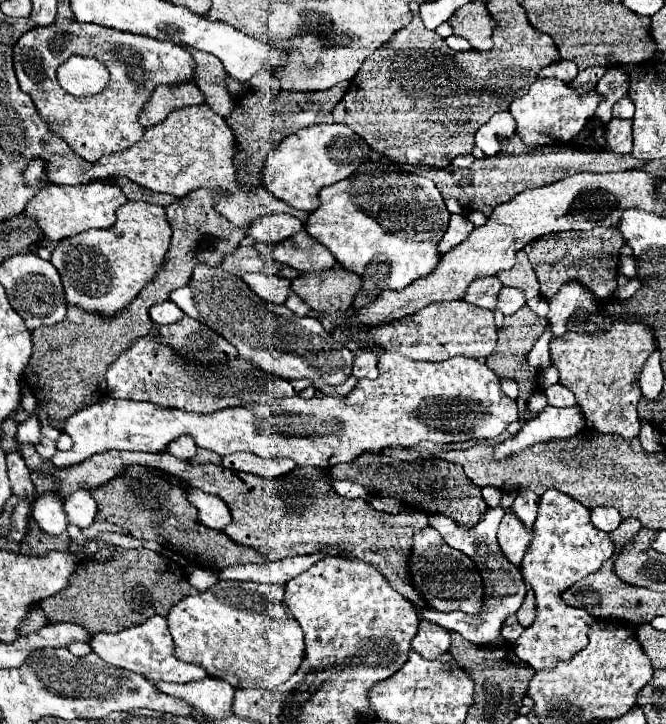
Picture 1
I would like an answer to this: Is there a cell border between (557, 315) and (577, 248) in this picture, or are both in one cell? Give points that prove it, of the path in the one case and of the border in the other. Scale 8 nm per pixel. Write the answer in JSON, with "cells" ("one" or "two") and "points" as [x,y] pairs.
{"cells":"two","points":[[547,300],[555,297],[568,281],[580,280],[596,297],[607,301]]}

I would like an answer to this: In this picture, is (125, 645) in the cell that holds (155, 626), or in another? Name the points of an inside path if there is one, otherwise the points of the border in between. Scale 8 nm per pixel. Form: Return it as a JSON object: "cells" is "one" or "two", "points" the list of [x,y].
{"cells":"one","points":[[138,631]]}

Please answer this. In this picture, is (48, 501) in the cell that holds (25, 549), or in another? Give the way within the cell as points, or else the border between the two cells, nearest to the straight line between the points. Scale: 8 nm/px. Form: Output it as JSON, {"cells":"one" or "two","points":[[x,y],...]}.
{"cells":"two","points":[[32,514],[32,517],[37,521],[37,524],[40,526],[41,532],[46,532],[47,534],[49,534],[49,536],[60,536],[66,530]]}

